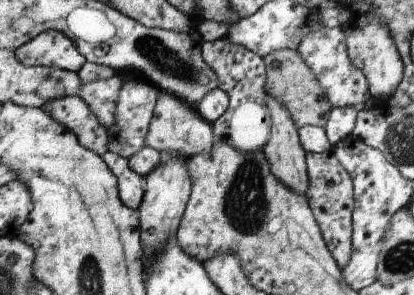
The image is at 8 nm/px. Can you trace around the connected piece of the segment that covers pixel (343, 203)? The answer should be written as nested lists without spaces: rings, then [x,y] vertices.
[[[333,150],[325,152],[308,153],[309,191],[307,197],[309,205],[313,210],[314,217],[317,218],[321,232],[325,241],[332,251],[337,264],[342,270],[349,264],[353,250],[352,236],[353,225],[351,213],[355,204],[353,183],[351,175],[342,167],[336,159]]]

